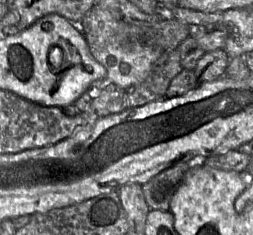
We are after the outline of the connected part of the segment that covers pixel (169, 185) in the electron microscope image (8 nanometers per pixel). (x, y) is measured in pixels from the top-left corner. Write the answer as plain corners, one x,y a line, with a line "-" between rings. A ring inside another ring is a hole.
182,162
162,171
142,185
146,203
150,209
170,211
172,196
182,183
192,163

